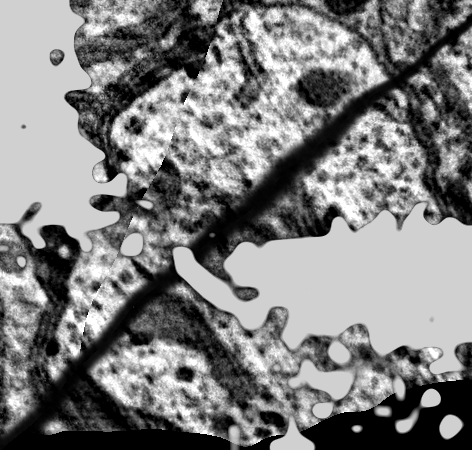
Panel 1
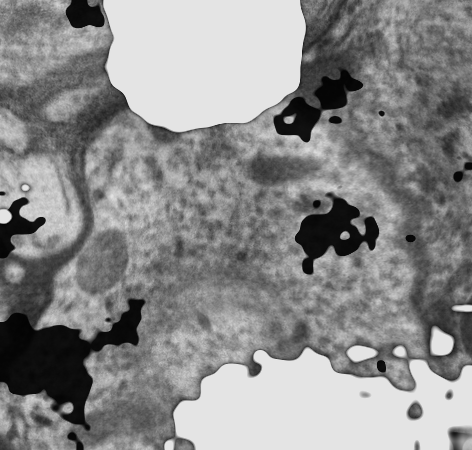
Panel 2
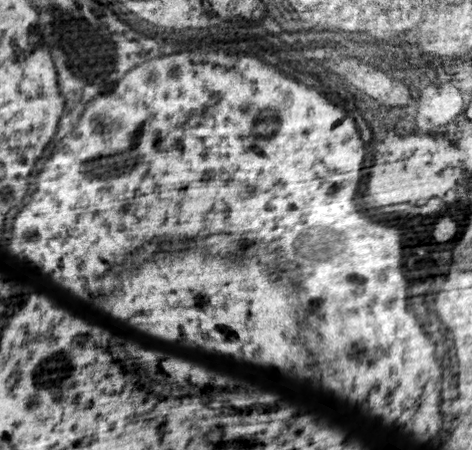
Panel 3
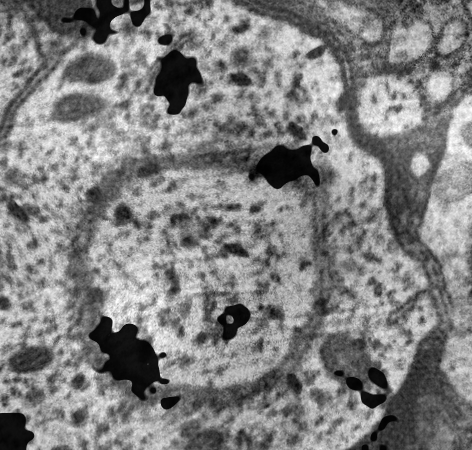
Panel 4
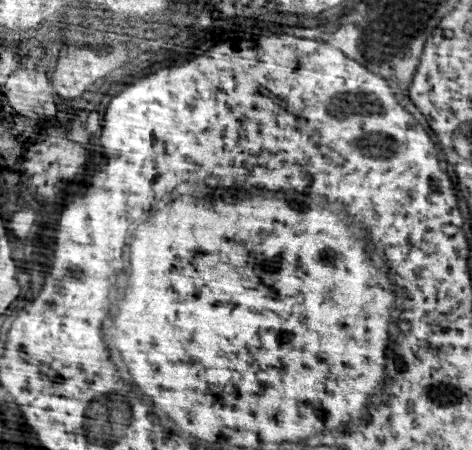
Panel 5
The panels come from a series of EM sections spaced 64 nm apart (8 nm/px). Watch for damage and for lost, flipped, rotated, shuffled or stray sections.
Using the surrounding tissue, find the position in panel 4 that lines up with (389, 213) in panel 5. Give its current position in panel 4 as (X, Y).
(52, 175)

